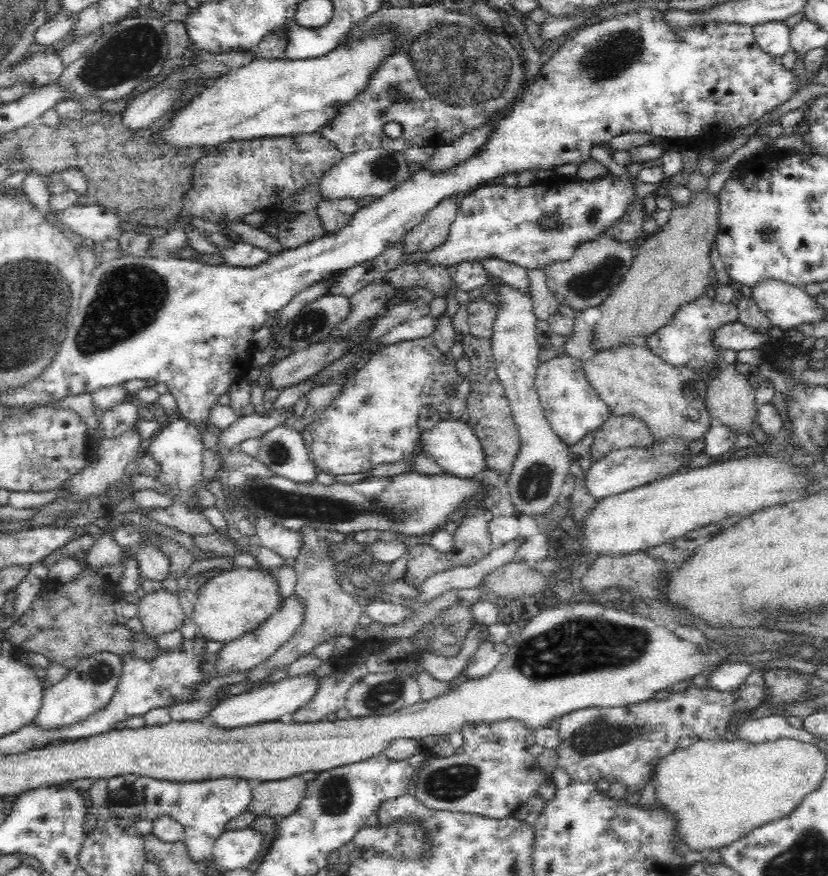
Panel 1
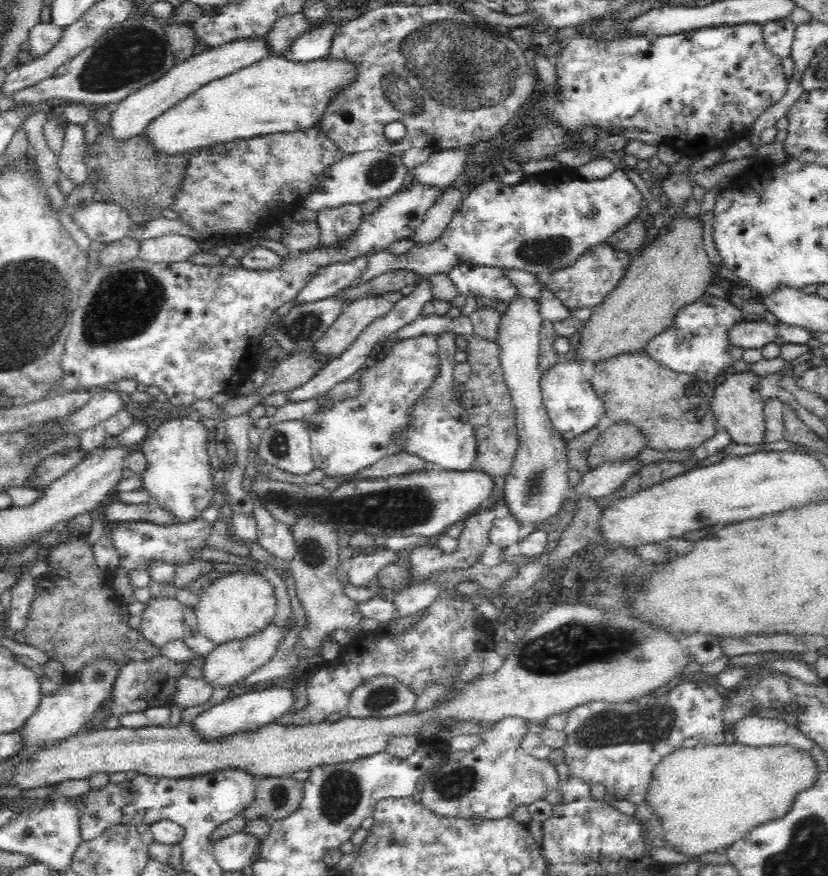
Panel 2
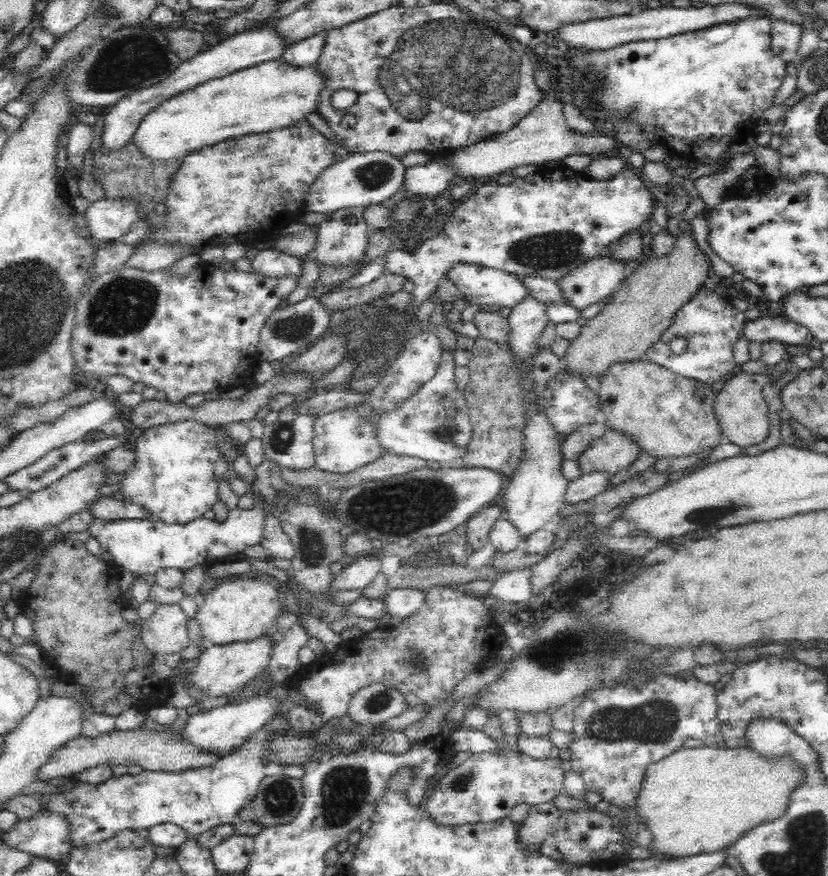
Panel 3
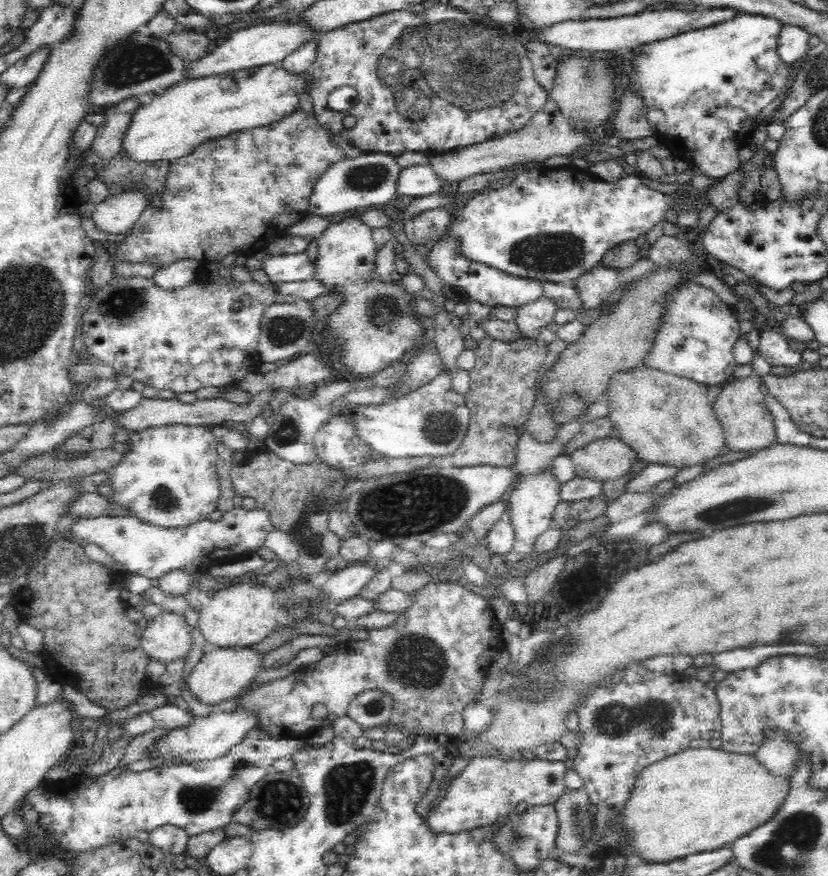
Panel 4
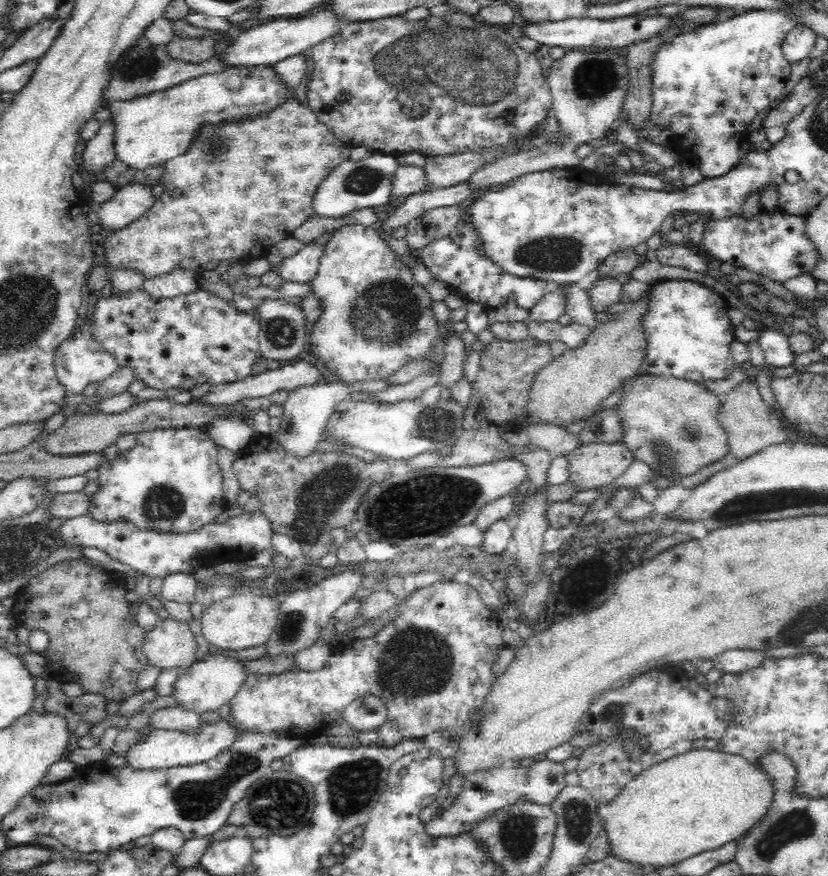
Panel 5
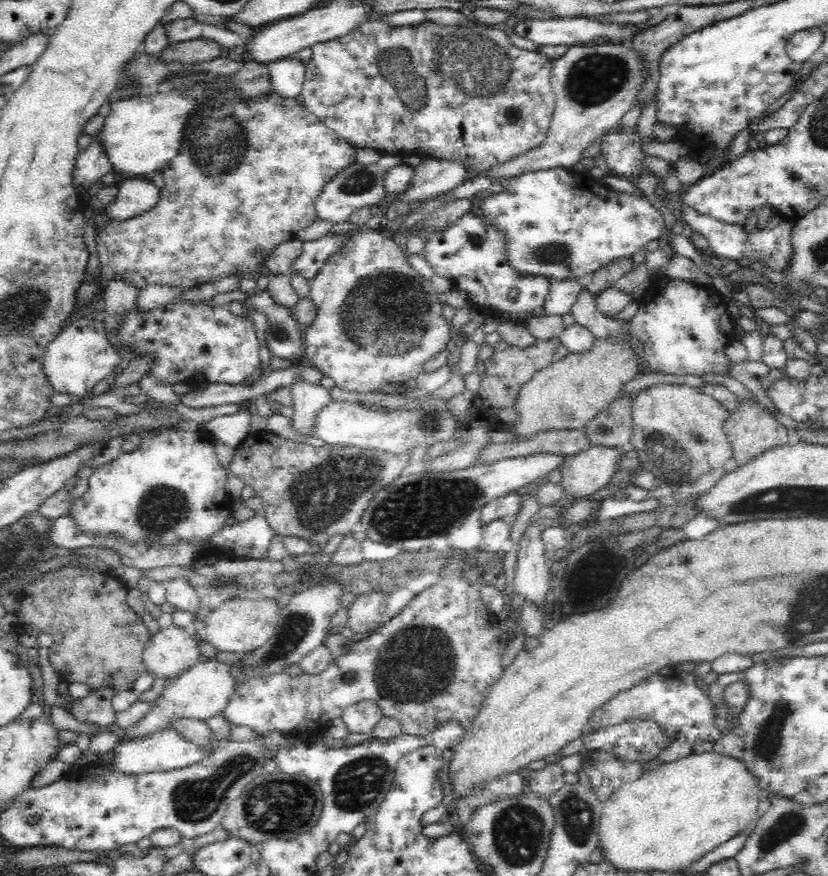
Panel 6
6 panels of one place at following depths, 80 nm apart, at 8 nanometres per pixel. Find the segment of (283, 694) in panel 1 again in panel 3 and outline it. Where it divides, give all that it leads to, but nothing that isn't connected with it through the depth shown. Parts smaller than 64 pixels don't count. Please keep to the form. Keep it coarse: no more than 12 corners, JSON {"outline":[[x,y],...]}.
{"outline":[[272,695],[188,716],[181,734],[225,755],[280,712]]}

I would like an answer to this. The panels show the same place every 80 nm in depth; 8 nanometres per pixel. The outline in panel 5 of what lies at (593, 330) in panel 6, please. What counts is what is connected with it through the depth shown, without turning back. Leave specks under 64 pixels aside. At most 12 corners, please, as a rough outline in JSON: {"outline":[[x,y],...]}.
{"outline":[[589,272],[580,281],[561,285],[567,292],[567,314],[594,330],[601,315],[587,290],[596,280]]}

